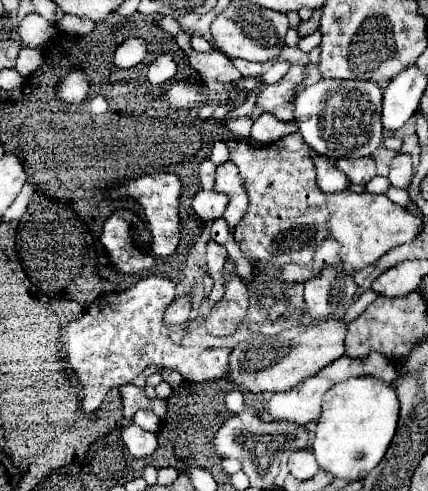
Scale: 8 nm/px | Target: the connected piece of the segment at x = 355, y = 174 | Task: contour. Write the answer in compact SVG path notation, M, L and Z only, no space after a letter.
M371 157L339 159L337 169L341 169L353 183L367 183L371 177L375 177L375 161Z

